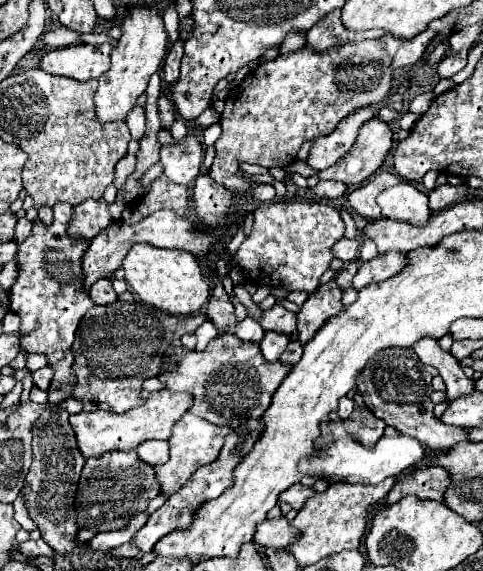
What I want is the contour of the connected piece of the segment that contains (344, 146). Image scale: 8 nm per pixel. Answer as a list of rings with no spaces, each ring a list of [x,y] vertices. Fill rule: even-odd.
[[[365,105],[365,109],[359,109],[351,117],[345,117],[345,121],[341,121],[341,125],[337,125],[337,129],[329,137],[321,137],[313,143],[307,163],[319,171],[331,167],[337,159],[347,153],[347,149],[353,147],[361,125],[373,117],[375,113],[371,105]]]

